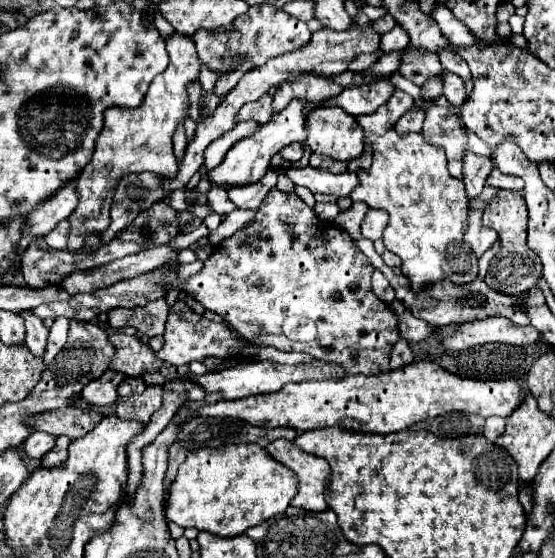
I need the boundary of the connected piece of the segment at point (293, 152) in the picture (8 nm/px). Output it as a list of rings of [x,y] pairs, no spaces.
[[[290,144],[290,148],[284,148],[280,154],[286,158],[286,162],[298,162],[304,154],[304,148],[302,144]]]

